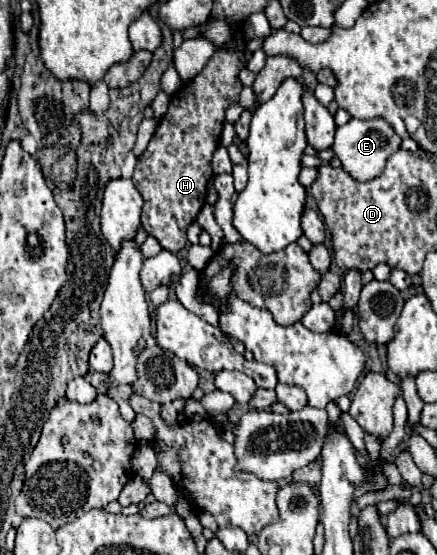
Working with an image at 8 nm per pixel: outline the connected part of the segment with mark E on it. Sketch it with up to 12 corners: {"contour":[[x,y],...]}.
{"contour":[[383,120],[337,126],[333,152],[357,182],[377,178],[401,138]]}

